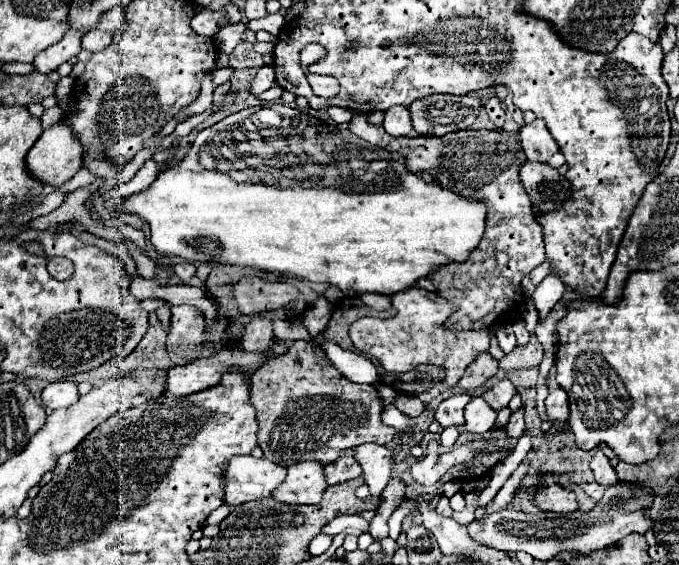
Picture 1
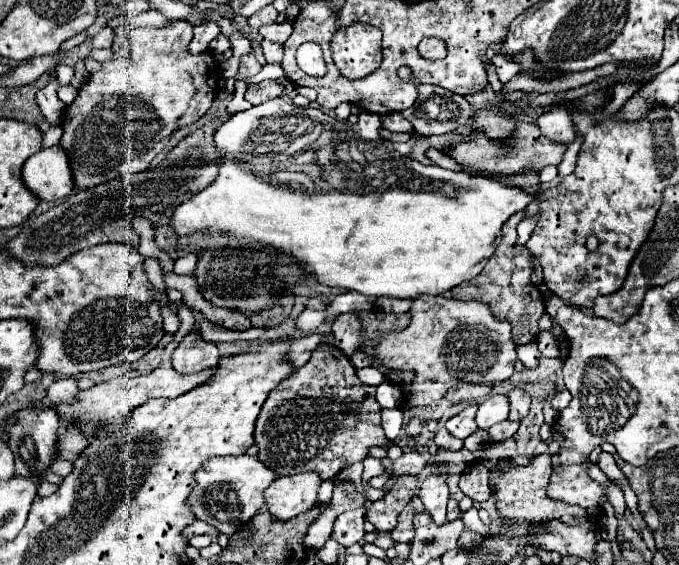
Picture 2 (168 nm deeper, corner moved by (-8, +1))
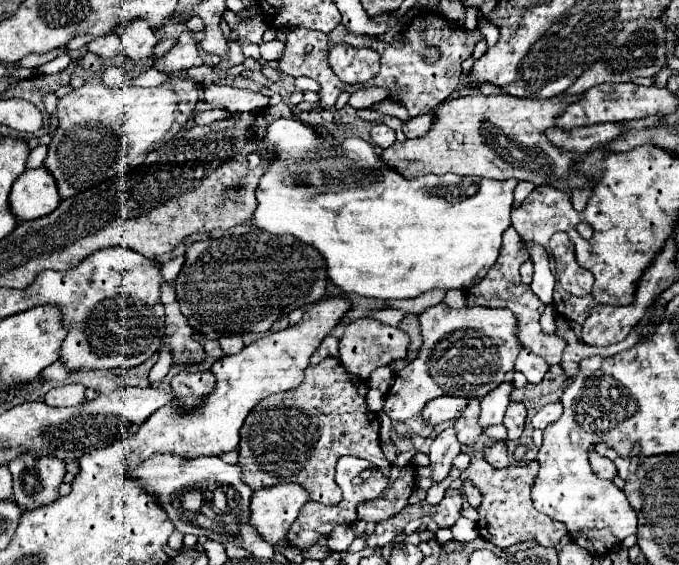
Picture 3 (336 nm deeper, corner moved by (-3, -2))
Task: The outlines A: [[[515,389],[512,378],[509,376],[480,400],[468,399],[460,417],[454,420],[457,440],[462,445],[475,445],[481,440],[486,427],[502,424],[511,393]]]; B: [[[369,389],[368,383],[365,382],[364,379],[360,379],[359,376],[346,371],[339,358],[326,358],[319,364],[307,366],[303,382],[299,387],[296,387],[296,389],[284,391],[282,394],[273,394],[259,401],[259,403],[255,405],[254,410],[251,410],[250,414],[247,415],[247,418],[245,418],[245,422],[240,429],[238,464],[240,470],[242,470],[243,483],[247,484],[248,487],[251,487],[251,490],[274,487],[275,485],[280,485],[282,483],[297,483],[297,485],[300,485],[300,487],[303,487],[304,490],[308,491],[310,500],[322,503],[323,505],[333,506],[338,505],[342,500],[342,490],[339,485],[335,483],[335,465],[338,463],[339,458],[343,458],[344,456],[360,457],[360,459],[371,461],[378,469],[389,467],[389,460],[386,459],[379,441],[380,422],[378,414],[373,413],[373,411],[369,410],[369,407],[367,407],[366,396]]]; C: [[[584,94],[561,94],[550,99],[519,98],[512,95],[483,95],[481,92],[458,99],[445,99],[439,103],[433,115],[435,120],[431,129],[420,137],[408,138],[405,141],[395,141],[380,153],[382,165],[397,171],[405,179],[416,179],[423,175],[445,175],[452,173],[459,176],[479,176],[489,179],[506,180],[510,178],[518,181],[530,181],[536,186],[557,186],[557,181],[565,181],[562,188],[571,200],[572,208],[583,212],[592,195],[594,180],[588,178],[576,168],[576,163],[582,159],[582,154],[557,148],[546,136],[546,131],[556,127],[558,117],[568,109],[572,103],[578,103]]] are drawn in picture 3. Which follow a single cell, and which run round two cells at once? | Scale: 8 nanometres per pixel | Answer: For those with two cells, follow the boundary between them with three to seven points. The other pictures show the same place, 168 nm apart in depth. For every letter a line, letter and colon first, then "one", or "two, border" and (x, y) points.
A: two, border (480, 400), (478, 420), (484, 428)
B: one
C: one

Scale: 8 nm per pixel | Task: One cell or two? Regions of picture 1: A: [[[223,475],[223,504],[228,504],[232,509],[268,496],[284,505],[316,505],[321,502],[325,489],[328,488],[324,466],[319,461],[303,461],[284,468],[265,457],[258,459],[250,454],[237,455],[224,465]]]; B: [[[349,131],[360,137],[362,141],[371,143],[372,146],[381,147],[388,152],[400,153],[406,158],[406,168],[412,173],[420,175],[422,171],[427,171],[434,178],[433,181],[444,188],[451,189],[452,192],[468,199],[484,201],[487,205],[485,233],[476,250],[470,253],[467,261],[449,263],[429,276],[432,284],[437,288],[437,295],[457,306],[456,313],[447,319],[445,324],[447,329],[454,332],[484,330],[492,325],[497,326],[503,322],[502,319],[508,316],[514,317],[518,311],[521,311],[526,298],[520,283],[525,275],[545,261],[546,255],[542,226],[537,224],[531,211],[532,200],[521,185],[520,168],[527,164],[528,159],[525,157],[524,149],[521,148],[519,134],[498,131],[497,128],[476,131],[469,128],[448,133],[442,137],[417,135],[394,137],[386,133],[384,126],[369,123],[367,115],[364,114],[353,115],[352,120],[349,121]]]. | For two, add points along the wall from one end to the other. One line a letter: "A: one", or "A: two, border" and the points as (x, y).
A: two, border (287, 468), (285, 477), (271, 495)
B: one

